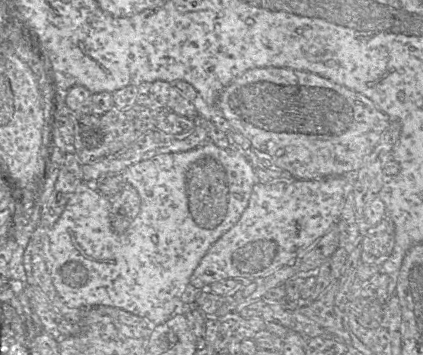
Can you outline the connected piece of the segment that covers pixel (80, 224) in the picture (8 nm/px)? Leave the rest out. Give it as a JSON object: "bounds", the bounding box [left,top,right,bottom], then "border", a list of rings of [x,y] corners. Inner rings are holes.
{"bounds":[47,141,258,326],"border":[[[210,141],[189,151],[160,154],[150,159],[137,162],[124,170],[123,176],[126,182],[137,190],[141,198],[140,212],[124,236],[117,235],[117,225],[115,225],[115,228],[113,229],[110,218],[111,202],[113,200],[109,200],[101,194],[96,189],[96,184],[87,184],[83,181],[71,196],[60,218],[48,232],[47,267],[58,295],[68,307],[111,306],[142,317],[149,321],[153,326],[156,326],[166,322],[181,310],[184,311],[184,314],[191,310],[190,306],[184,306],[181,298],[189,286],[192,273],[210,247],[240,220],[248,206],[252,190],[258,183],[258,179],[251,163],[238,148],[231,146],[231,143],[229,148],[220,148]]]}

